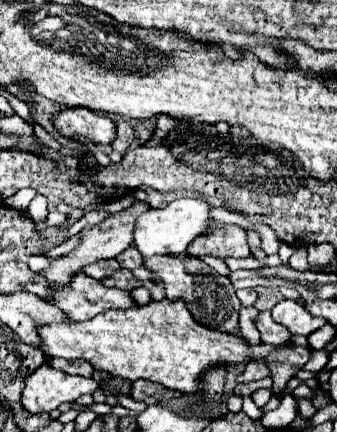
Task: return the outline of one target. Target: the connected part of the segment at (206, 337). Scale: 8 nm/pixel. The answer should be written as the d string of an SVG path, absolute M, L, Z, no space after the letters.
M167 298L151 300L145 306L127 310L105 310L85 322L65 320L63 324L37 326L37 334L41 336L41 350L51 358L83 358L91 362L95 370L109 372L111 376L119 376L131 382L139 378L159 382L183 394L197 392L197 382L205 368L215 366L217 362L231 366L237 362L247 362L251 358L267 360L273 378L273 394L279 394L295 376L295 372L309 360L309 348L303 346L273 350L267 344L259 344L251 348L239 336L205 328L193 320L189 310L185 308L185 302L171 302Z

